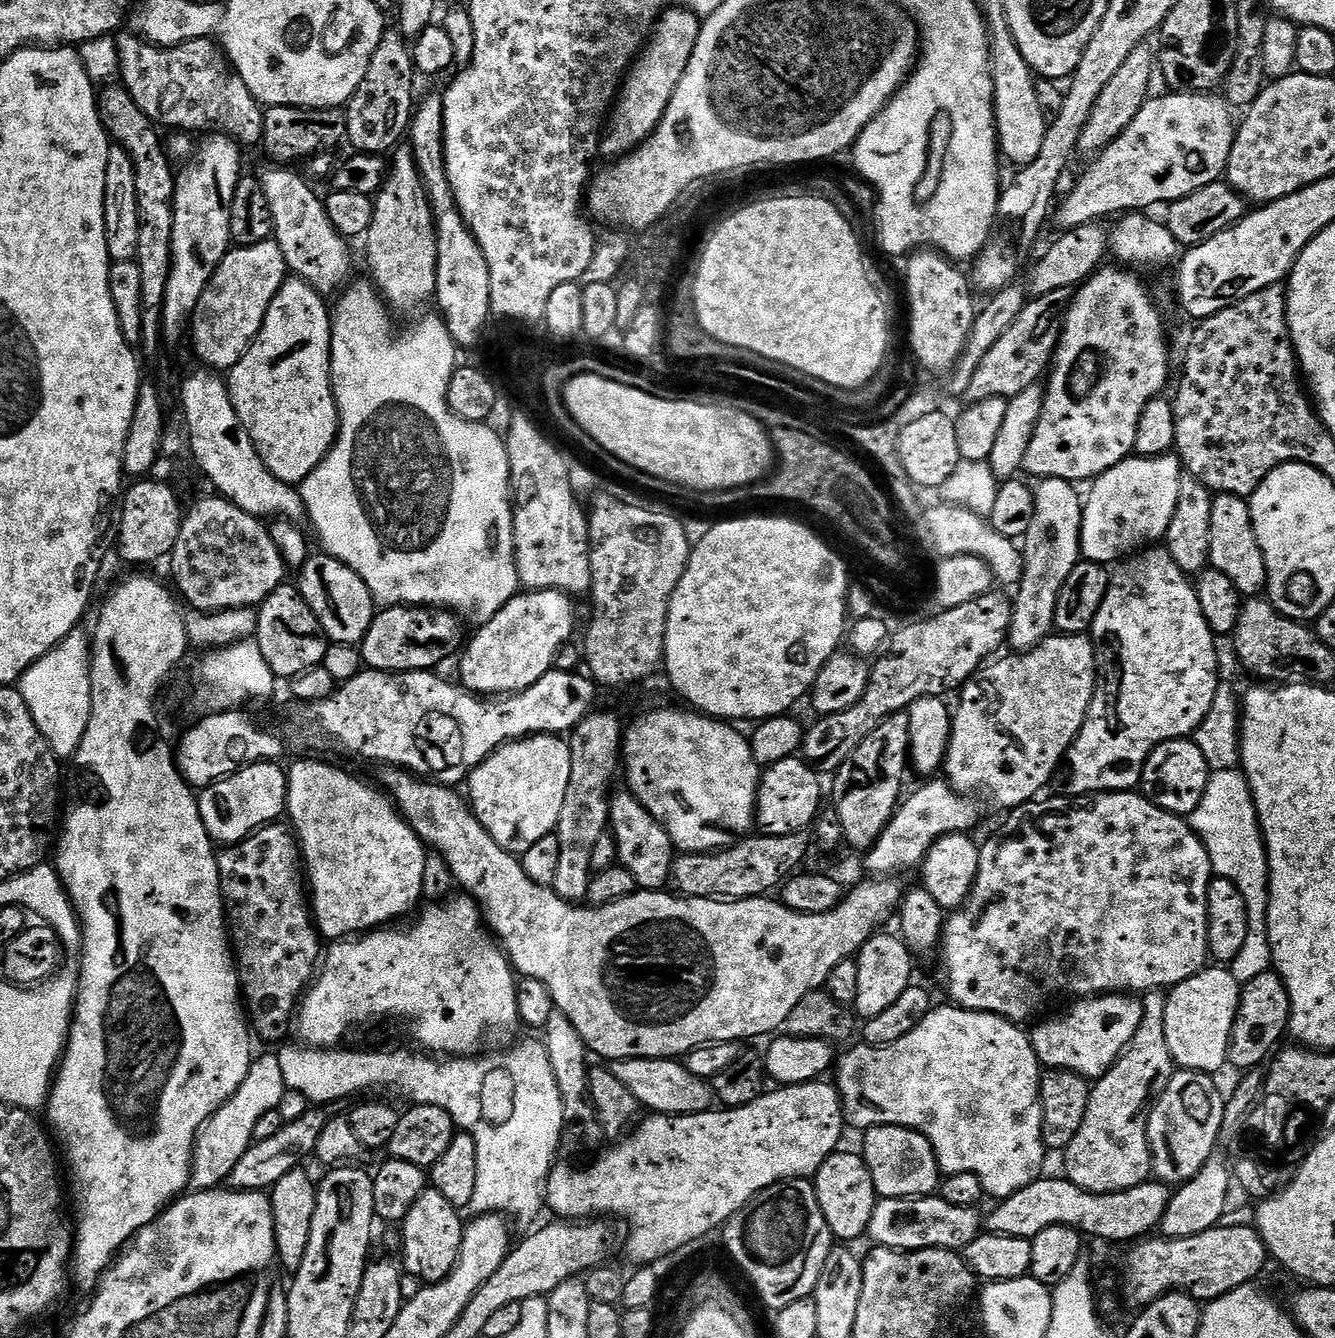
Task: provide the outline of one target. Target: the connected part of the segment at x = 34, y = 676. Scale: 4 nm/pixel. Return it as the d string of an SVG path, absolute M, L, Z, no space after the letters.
M83 631L71 632L54 650L27 668L18 681L18 690L46 742L61 761L76 755L92 713L92 649Z

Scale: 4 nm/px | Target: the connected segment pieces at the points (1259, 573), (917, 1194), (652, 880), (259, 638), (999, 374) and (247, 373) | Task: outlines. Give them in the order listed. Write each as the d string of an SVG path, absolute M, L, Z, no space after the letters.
M1217 495L1213 499L1210 510L1210 564L1230 578L1241 597L1256 598L1267 589L1266 562L1262 558L1258 538L1254 538L1254 526L1245 497Z
M870 1128L863 1133L862 1159L868 1165L877 1197L885 1200L923 1200L941 1191L942 1173L930 1142L909 1128Z
M627 790L617 791L611 797L608 818L610 821L610 835L617 844L619 863L644 890L660 890L671 881L672 862L674 859L674 845L666 830L638 802L638 798Z
M281 584L274 594L270 594L270 598L259 605L260 617L256 620L254 633L256 645L262 650L270 670L285 682L321 667L330 647L328 635L322 630L314 610L310 610L306 598L302 598L299 587L292 585L291 588L290 584Z
M1025 303L1017 320L986 355L974 374L966 393L967 399L977 402L1000 397L1011 398L1022 394L1022 390L1033 387L1037 383L1036 379L1049 371L1056 346L1060 343L1061 327L1061 321L1057 317L1055 320L1052 316L1044 316L1038 305Z
M289 278L285 280L282 290L278 292L268 314L266 322L262 326L262 330L256 341L250 346L250 350L238 362L238 366L234 366L231 372L227 373L226 383L228 393L234 402L234 410L238 414L238 418L242 422L242 426L246 430L246 434L250 434L250 438L254 442L254 446L258 450L258 454L262 458L262 462L266 462L266 466L275 476L284 484L299 486L304 483L309 475L328 456L334 445L336 445L336 437L340 434L340 415L338 414L338 406L336 405L336 395L332 389L332 321L330 308L324 305L325 297L321 293L316 292L308 283L299 278Z

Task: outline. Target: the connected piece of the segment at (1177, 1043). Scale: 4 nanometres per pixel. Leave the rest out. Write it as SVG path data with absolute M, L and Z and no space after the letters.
M1224 966L1209 967L1167 993L1166 1042L1177 1069L1216 1074L1223 1064L1229 1063L1228 1050L1240 1009L1242 984L1228 972L1231 971Z

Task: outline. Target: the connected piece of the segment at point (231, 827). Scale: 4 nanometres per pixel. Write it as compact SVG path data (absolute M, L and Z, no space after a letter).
M256 763L203 789L198 796L199 810L208 836L222 846L245 841L259 829L279 821L287 811L288 775L279 763Z

